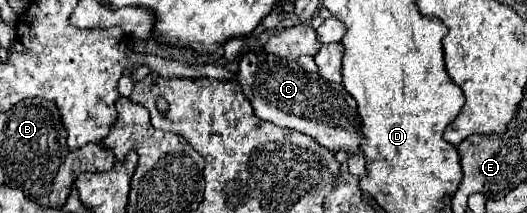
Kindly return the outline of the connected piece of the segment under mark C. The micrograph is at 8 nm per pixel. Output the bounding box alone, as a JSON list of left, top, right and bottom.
[237,53,361,155]

